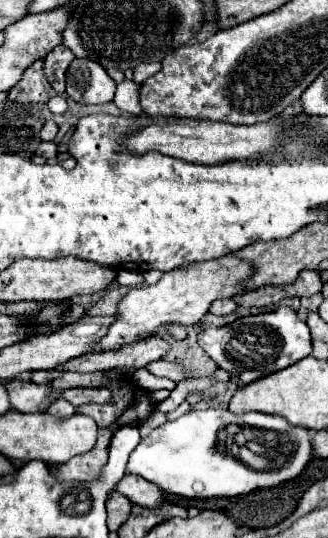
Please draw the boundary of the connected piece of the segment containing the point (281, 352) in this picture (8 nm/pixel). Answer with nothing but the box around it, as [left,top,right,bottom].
[199,308,311,386]

